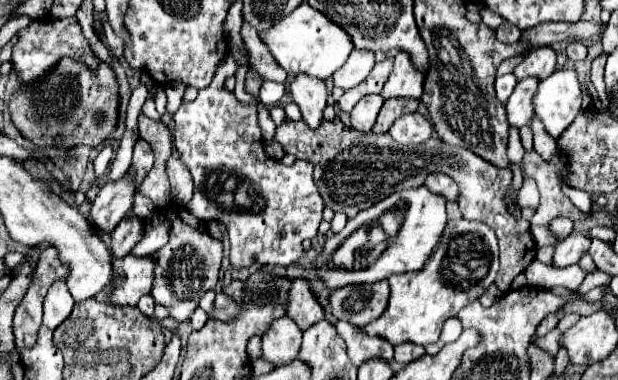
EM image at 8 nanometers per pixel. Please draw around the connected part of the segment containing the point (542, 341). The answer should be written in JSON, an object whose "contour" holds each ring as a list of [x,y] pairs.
{"contour":[[[552,328],[546,336],[540,336],[540,338],[536,338],[536,344],[540,346],[540,348],[544,348],[546,352],[552,352],[552,356],[556,356],[556,352],[558,352],[558,348],[560,348],[560,336],[564,336],[558,328]]]}

